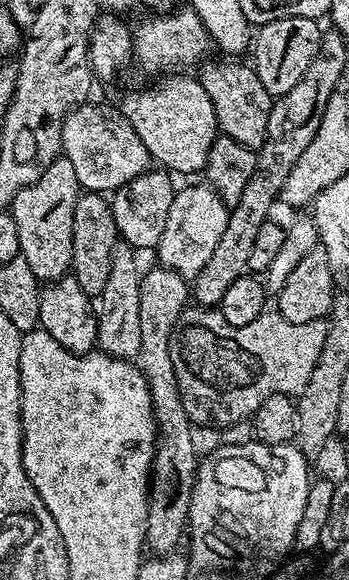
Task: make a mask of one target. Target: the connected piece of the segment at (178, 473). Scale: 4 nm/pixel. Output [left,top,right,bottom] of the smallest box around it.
[138,267,198,555]

